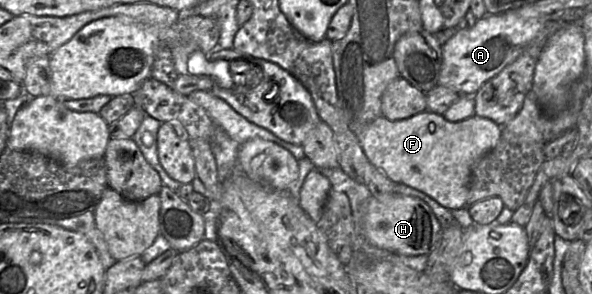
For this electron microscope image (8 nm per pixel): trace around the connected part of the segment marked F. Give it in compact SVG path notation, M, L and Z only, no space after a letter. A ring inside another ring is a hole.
M426 110L398 121L390 121L380 116L354 133L369 162L394 183L402 183L420 190L448 209L460 209L467 208L473 166L502 140L501 130L502 127L493 121L475 115L459 122L449 122L442 115Z

